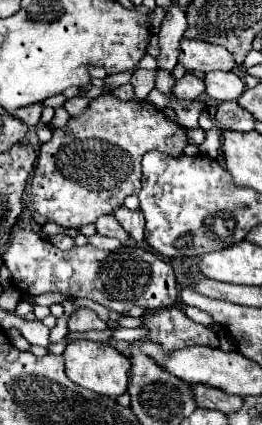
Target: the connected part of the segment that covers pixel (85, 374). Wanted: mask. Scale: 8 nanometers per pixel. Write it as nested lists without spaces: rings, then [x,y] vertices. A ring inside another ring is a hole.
[[[85,339],[71,341],[63,351],[63,359],[65,359],[67,377],[75,381],[77,385],[101,395],[109,395],[109,397],[117,397],[127,391],[131,363],[119,351],[113,351],[109,343],[97,343],[97,341],[85,341]]]

